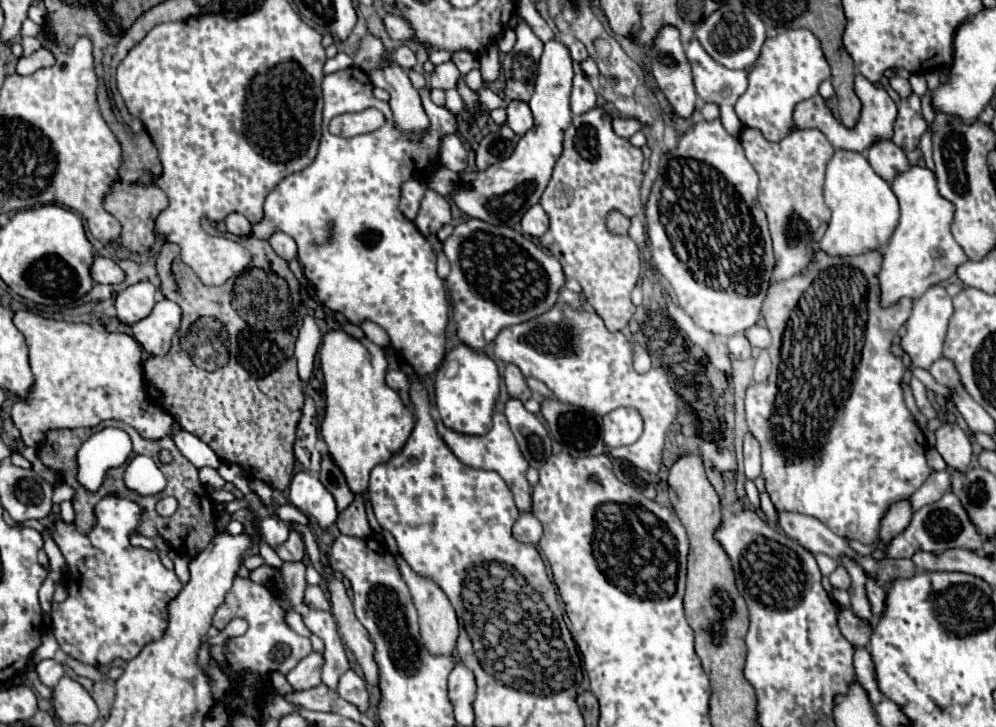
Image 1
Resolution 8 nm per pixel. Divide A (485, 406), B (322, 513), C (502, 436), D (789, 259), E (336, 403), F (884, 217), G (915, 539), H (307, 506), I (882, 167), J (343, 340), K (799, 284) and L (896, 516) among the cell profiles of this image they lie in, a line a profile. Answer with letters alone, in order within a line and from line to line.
A
B H
C
D
E J
F
G
I
K
L

